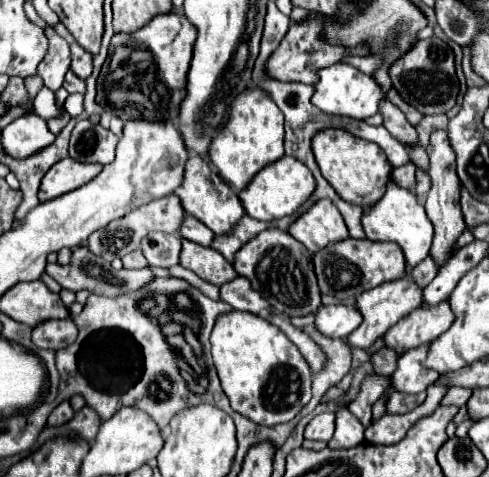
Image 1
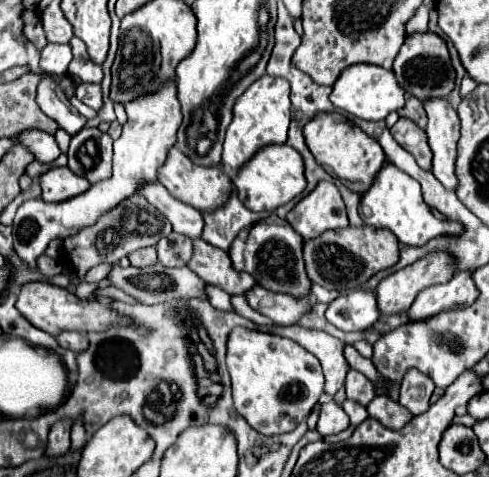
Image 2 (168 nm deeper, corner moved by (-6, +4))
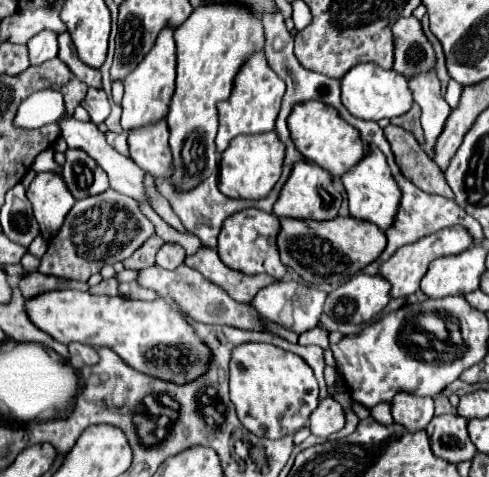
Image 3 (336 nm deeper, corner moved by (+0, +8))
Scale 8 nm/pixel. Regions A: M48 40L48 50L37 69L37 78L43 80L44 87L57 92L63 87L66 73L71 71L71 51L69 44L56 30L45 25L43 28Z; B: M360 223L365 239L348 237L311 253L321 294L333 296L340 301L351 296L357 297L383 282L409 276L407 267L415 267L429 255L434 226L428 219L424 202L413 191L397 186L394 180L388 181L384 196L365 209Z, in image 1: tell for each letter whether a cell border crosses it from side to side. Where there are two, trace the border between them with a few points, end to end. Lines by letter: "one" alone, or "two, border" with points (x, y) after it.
A: one
B: two, border (365, 239), (388, 240), (396, 243), (408, 265)

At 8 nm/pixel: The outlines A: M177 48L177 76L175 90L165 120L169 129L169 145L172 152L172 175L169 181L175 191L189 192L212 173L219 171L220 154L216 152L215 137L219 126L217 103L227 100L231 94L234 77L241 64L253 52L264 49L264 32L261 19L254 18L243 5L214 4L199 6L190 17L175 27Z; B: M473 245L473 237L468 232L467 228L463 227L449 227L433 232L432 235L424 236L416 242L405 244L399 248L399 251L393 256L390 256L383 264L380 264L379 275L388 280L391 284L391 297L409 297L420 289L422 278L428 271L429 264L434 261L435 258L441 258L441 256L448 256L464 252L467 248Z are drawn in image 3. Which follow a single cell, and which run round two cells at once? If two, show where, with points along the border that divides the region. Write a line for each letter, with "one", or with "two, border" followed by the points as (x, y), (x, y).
A: one
B: one

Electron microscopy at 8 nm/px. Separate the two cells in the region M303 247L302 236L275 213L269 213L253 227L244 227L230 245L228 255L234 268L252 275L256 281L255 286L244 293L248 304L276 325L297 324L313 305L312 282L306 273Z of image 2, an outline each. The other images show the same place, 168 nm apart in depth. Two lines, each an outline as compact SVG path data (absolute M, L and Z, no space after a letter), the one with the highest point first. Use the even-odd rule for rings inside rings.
M269 213L264 220L253 224L253 227L244 227L238 233L228 255L234 268L252 275L259 286L295 299L305 299L313 295L312 282L306 273L303 247L302 236L294 231L291 224L286 219L278 218L275 213Z
M257 283L244 296L251 308L270 318L276 325L297 324L302 315L311 309L314 301L311 297L295 299L293 296L271 292Z

